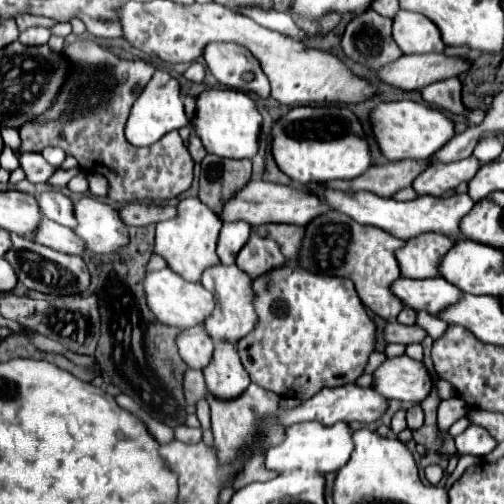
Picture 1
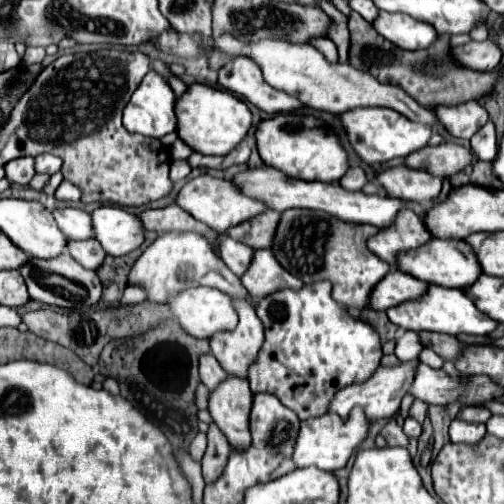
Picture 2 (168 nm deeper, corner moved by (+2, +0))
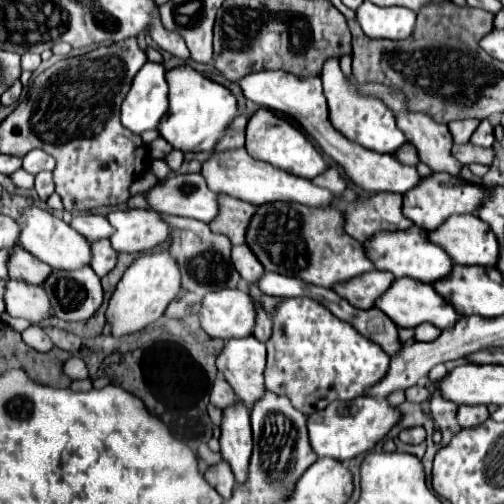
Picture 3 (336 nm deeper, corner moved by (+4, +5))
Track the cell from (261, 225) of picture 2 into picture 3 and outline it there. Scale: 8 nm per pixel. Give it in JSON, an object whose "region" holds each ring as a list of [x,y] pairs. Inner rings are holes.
{"region":[[[220,193],[218,215],[210,221],[210,229],[214,233],[226,235],[232,241],[232,245],[240,245],[244,243],[244,229],[248,227],[252,213],[256,213],[256,207],[252,203]]]}

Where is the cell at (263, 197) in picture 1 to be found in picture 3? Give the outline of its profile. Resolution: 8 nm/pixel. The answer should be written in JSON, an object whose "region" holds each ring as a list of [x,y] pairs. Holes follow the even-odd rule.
{"region":[[[200,173],[172,175],[146,191],[150,209],[164,215],[180,215],[198,221],[216,217],[216,193],[212,193]]]}

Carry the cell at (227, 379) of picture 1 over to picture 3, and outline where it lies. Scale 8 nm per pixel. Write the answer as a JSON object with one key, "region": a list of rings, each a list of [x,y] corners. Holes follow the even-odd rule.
{"region":[[[242,401],[224,409],[222,417],[222,435],[220,447],[222,457],[232,467],[236,483],[242,485],[248,481],[248,463],[252,455],[252,431],[250,431],[250,413]]]}

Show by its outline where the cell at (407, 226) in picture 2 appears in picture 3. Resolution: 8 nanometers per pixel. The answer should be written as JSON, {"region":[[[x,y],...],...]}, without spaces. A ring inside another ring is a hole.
{"region":[[[376,193],[366,199],[356,199],[344,211],[344,231],[364,243],[374,233],[408,229],[414,223],[402,215],[402,195]]]}

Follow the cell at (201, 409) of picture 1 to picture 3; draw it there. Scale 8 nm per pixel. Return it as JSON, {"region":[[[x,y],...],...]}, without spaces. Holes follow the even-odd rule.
{"region":[[[226,461],[210,467],[206,473],[204,473],[206,481],[224,497],[224,499],[230,499],[232,497],[232,489],[234,489],[234,473],[230,471],[230,465]]]}

